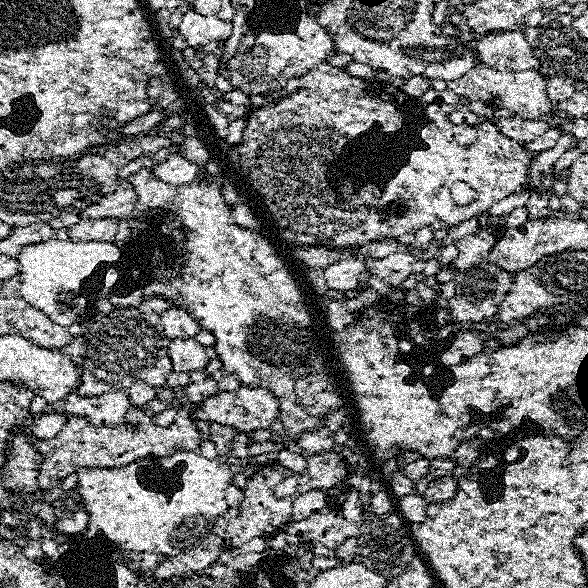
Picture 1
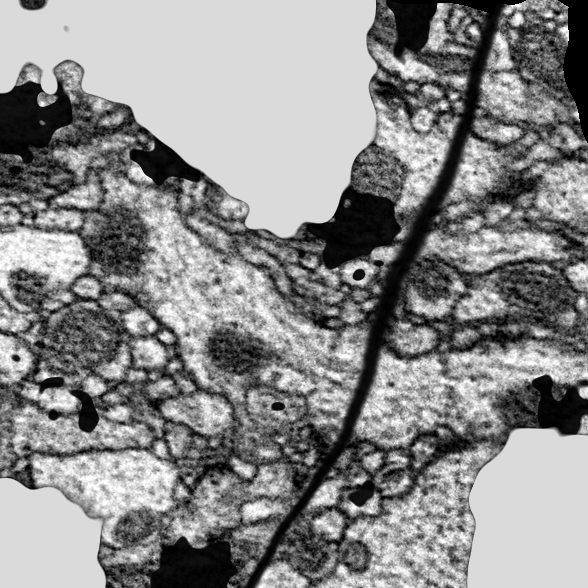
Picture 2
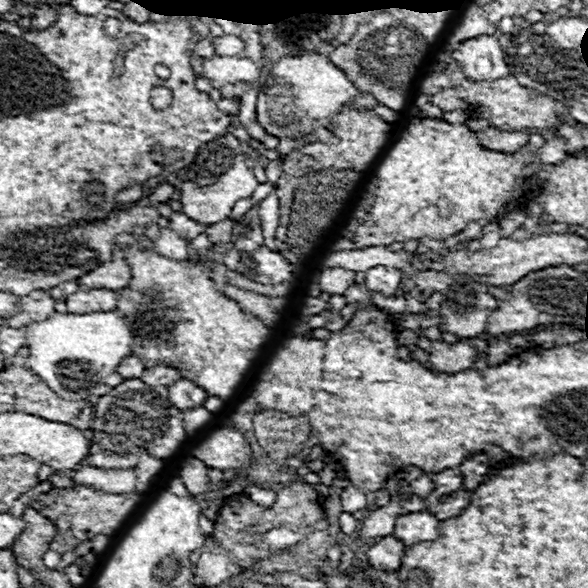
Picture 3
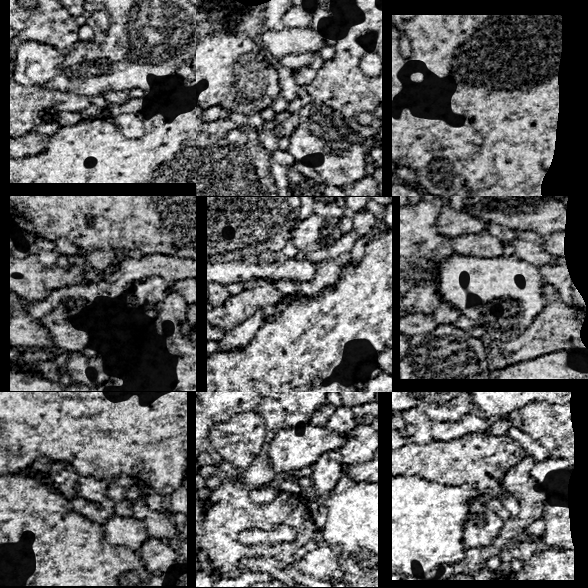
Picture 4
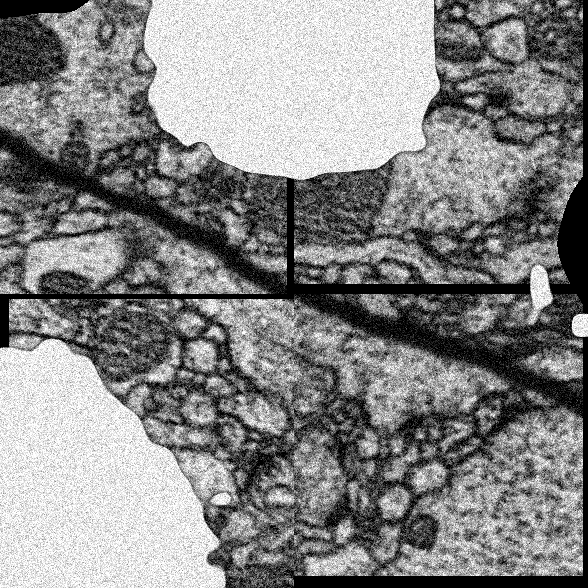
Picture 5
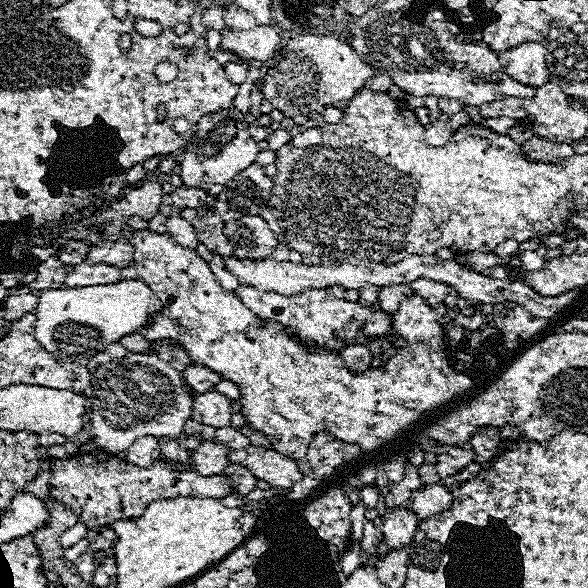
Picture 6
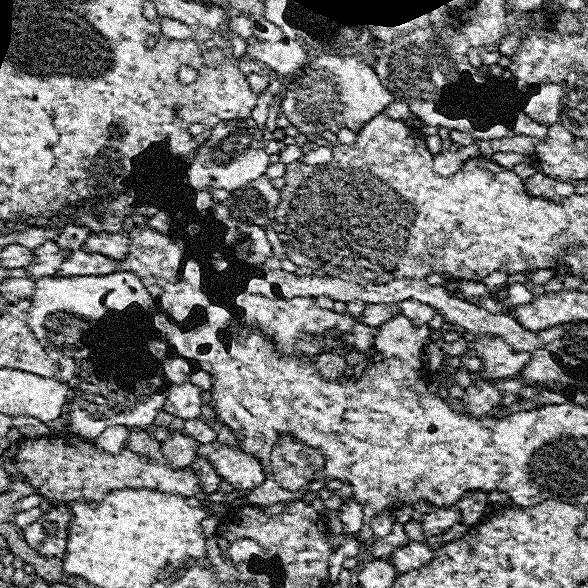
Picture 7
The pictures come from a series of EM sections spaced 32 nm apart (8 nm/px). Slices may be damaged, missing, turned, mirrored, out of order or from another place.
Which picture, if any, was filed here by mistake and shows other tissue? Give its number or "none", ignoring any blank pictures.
none

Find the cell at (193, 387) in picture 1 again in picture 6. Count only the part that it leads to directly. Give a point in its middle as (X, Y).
(230, 438)

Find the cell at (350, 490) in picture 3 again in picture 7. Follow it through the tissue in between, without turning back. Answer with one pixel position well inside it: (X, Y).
(351, 514)

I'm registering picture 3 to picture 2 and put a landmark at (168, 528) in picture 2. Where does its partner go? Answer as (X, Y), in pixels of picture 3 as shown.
(198, 566)

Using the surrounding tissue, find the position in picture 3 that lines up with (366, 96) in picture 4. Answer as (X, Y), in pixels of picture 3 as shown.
(170, 131)

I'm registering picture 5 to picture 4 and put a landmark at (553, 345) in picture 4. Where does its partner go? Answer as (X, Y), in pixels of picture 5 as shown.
(26, 324)

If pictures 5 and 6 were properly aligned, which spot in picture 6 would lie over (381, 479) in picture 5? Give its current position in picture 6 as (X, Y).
(382, 505)

